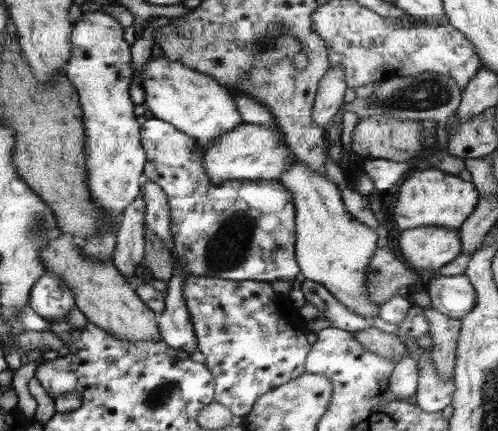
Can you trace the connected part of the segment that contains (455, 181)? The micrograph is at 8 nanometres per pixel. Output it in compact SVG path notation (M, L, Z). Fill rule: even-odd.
M432 167L408 172L398 186L398 200L393 210L394 220L402 231L419 226L459 230L480 199L474 184Z

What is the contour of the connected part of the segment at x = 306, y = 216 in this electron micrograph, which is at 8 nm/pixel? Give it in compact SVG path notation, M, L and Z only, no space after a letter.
M291 156L291 166L289 166L288 170L285 170L278 182L292 192L292 202L294 202L296 207L295 257L302 274L308 280L319 282L348 310L373 323L373 316L379 316L379 304L371 301L369 297L365 270L367 270L369 260L375 255L375 250L378 247L377 240L379 237L376 231L352 217L350 212L344 207L338 186L328 180L326 173L311 170L295 156Z

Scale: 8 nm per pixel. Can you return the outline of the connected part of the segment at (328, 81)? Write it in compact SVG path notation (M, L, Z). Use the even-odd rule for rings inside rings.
M332 68L320 80L316 100L313 103L312 122L316 126L326 126L340 111L348 90L342 76L342 68Z

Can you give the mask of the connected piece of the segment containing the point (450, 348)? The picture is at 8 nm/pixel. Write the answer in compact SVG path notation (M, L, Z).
M434 307L423 308L425 319L430 325L430 337L434 345L432 348L432 360L437 373L443 379L452 379L458 337L460 337L461 320L453 319L442 314Z

